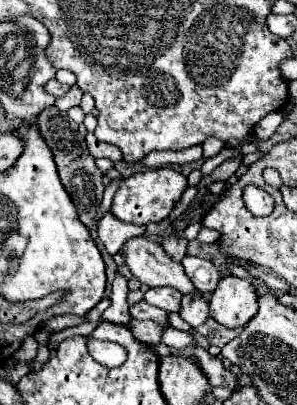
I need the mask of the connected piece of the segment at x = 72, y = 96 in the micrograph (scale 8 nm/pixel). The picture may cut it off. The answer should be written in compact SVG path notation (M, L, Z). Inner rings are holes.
M75 84L75 86L71 86L71 90L69 90L67 94L63 94L61 98L57 98L57 100L55 100L55 106L57 106L61 112L67 112L69 108L79 106L81 96L83 96L83 90L79 90L79 86Z

